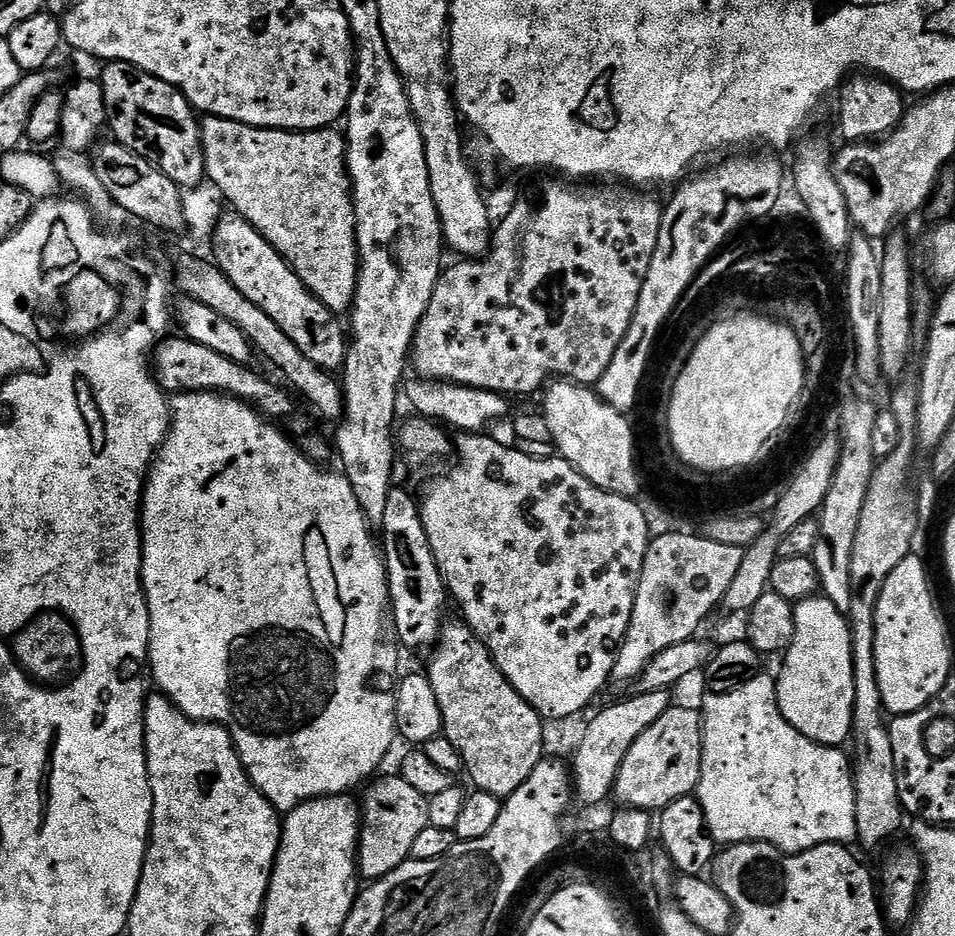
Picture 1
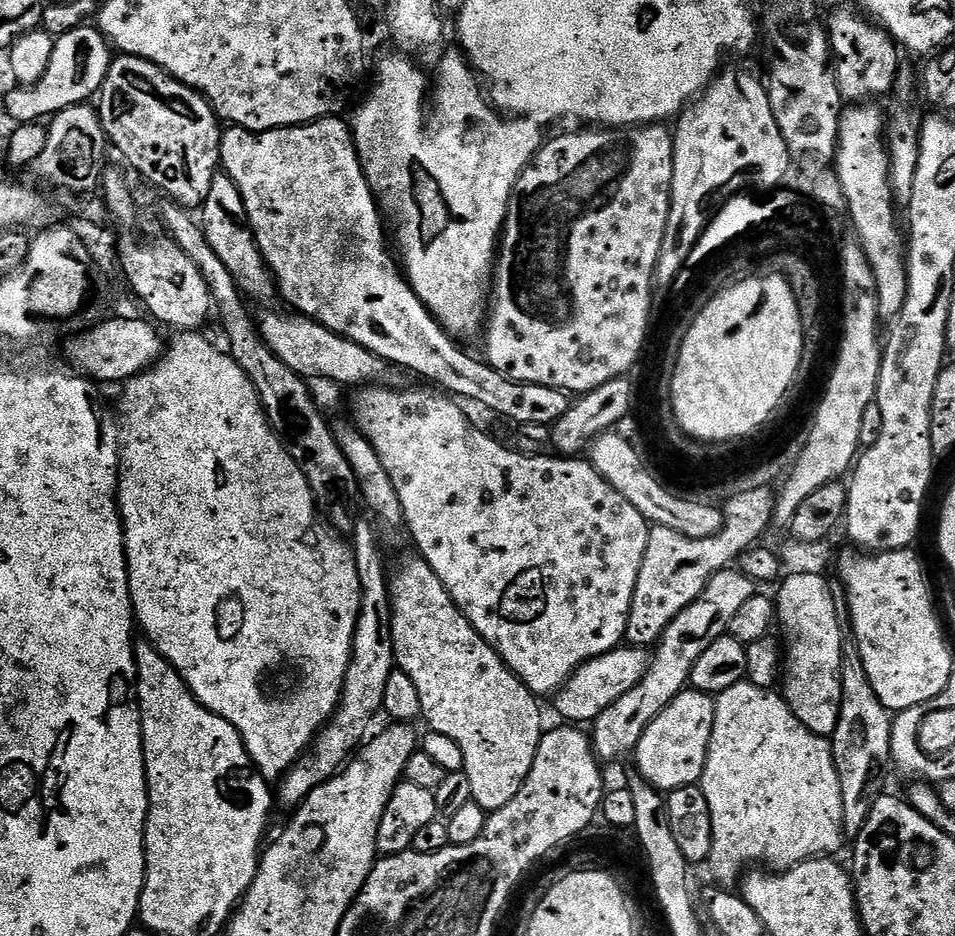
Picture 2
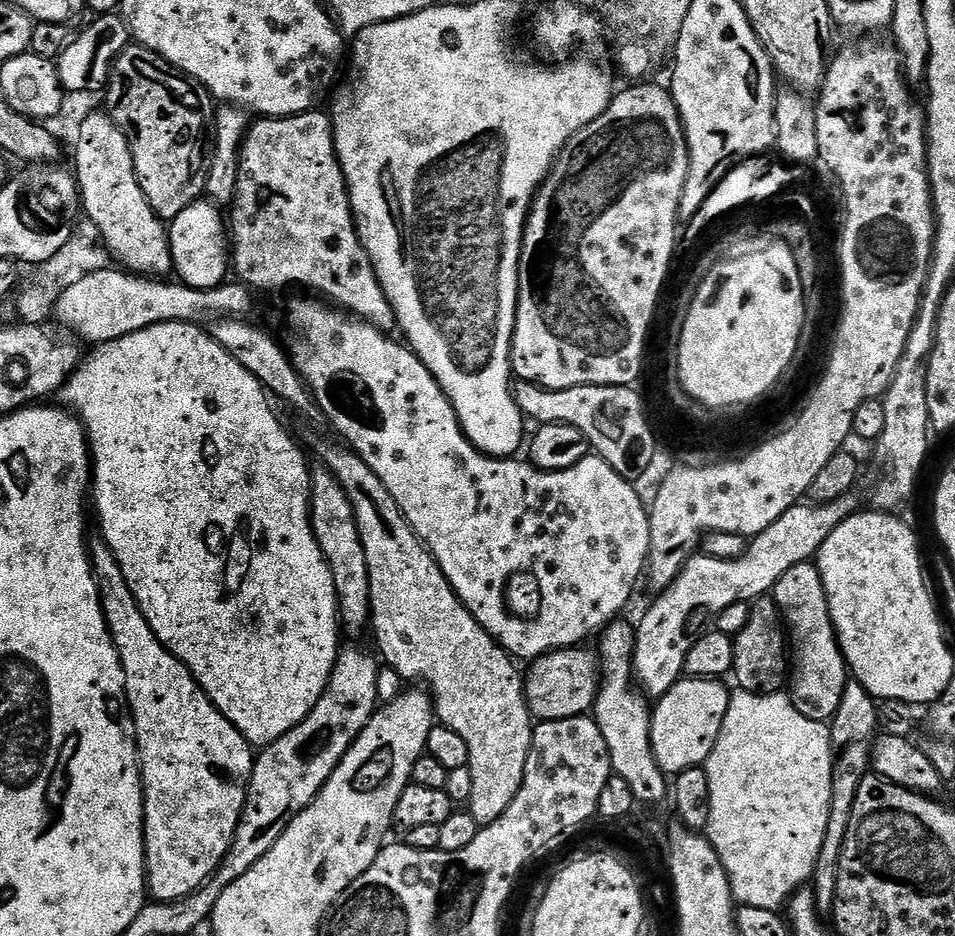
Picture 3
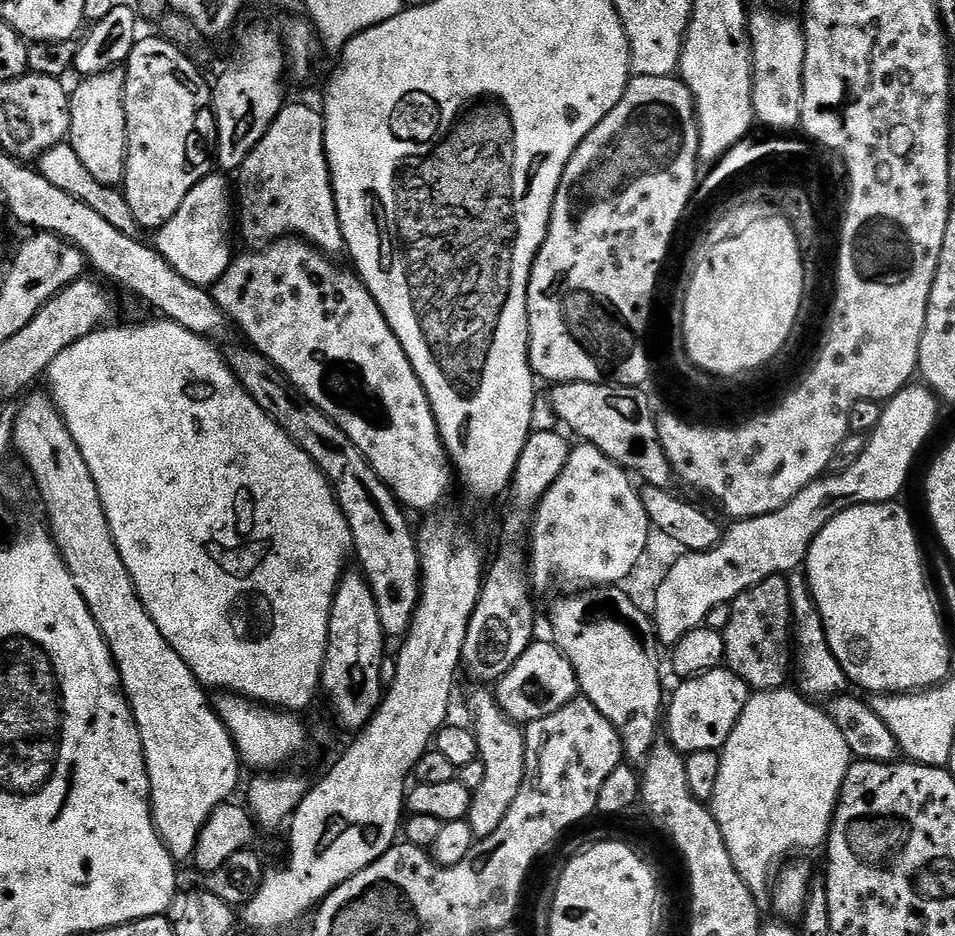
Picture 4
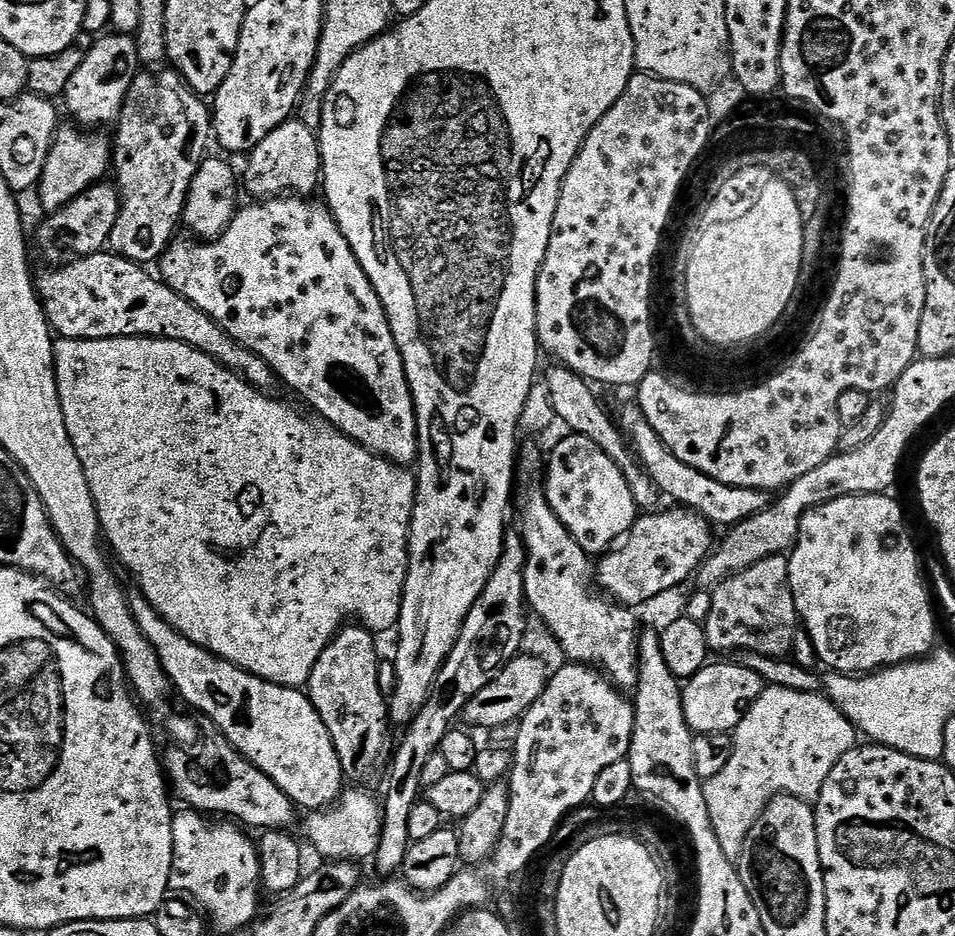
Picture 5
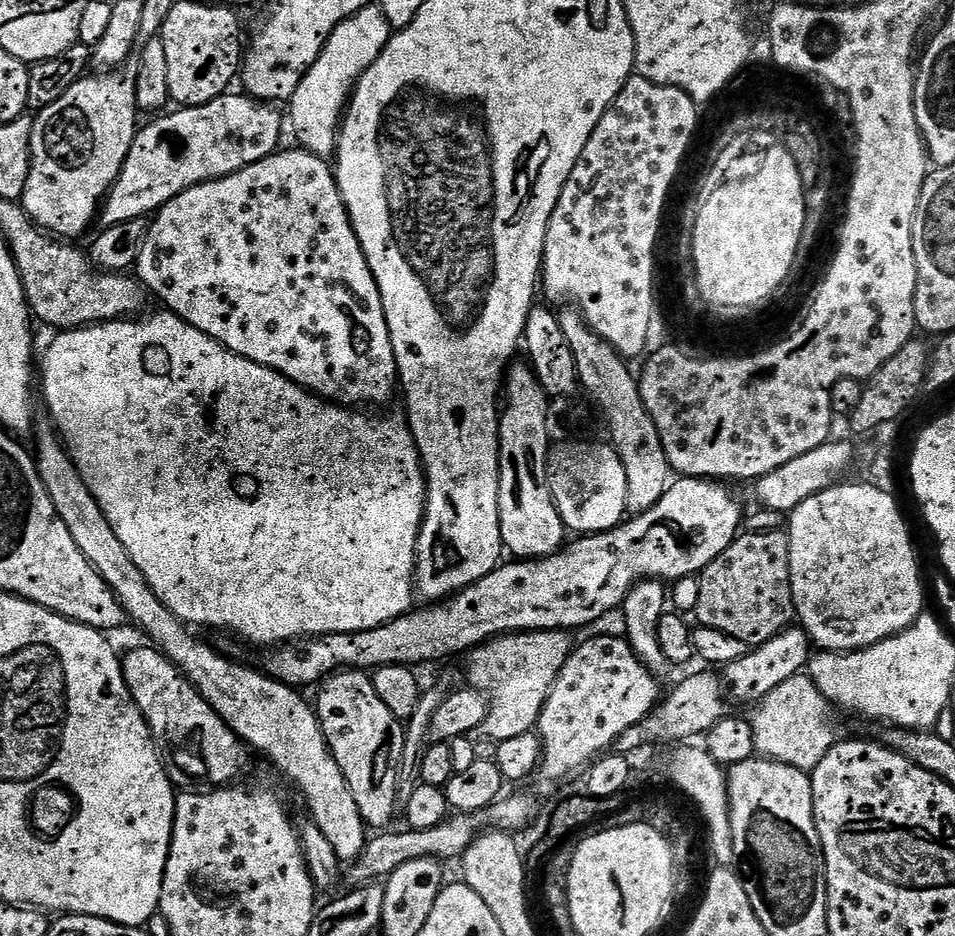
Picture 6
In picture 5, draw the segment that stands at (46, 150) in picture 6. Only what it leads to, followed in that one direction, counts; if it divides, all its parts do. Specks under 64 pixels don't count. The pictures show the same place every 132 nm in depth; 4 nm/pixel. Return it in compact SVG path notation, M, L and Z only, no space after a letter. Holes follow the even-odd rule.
M68 122L68 125L57 127L56 134L52 138L52 149L46 158L46 166L42 170L42 178L38 185L40 192L40 204L45 213L57 212L64 208L78 194L82 194L91 184L101 183L104 176L110 172L110 165L114 160L114 148L103 136L100 130L85 130L75 123Z

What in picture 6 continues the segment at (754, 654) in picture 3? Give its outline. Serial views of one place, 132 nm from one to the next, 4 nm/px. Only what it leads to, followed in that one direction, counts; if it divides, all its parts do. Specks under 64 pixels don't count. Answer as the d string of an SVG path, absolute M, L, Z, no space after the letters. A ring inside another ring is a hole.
M787 531L780 532L748 532L737 536L736 541L710 566L699 573L701 593L694 611L695 623L701 628L722 630L722 634L730 634L730 638L738 638L738 642L748 645L749 649L770 642L779 632L793 623L796 607L790 586L790 542Z

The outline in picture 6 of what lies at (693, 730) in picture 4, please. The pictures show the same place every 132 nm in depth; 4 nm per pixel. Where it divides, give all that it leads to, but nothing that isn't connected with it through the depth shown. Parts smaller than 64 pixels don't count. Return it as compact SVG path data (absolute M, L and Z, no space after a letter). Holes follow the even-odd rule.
M789 626L770 638L770 642L751 649L740 660L723 665L722 687L727 699L737 700L740 704L759 705L775 688L782 686L782 682L801 675L807 669L810 659L808 648L810 649L808 633L799 626Z

